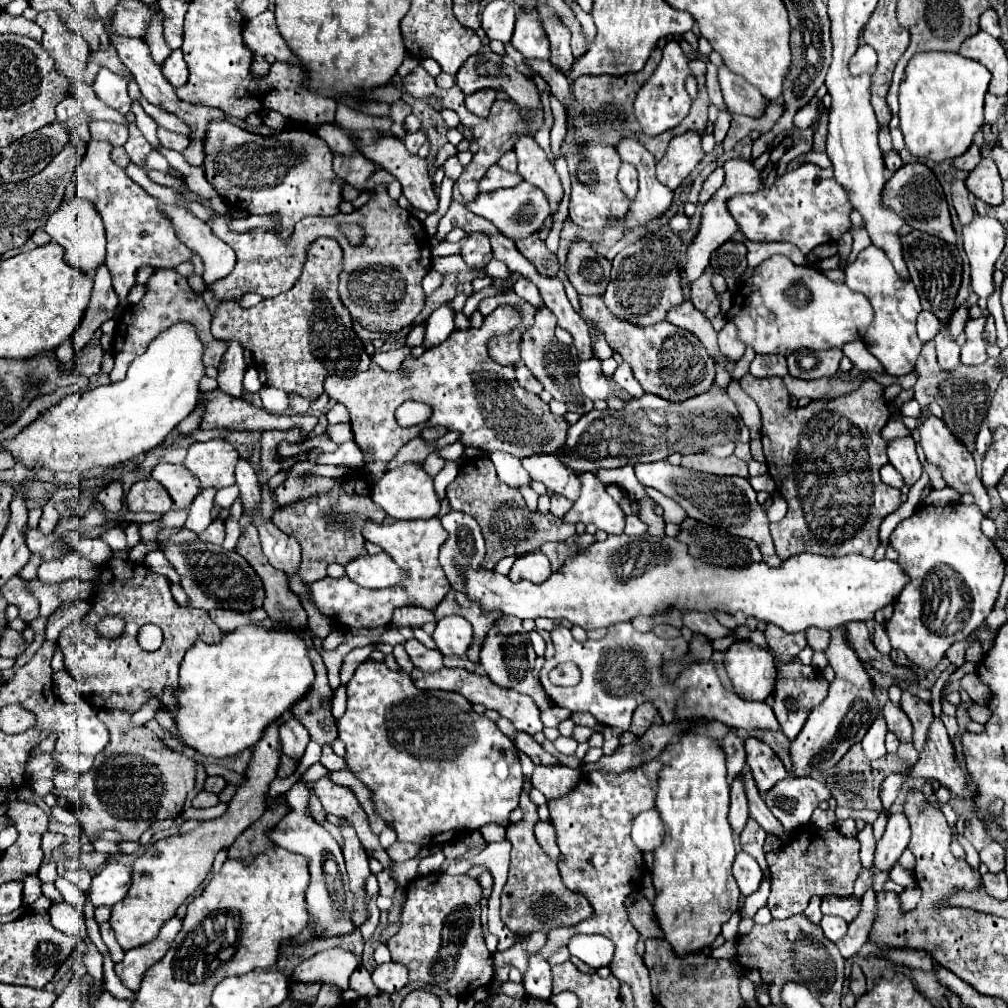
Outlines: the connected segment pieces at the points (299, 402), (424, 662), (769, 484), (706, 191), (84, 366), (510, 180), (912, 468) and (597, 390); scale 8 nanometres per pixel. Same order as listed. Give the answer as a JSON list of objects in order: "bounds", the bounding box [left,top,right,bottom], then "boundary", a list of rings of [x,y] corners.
[{"bounds":[290,393,312,413],"boundary":[[[296,393],[290,395],[290,409],[292,409],[294,413],[306,413],[306,411],[310,409],[310,403],[312,403],[312,401],[308,401],[308,399],[304,399],[304,397],[296,397]]]},{"bounds":[406,639,442,673],"boundary":[[[410,639],[406,641],[406,653],[408,657],[412,659],[414,667],[418,669],[424,669],[426,673],[434,673],[442,667],[442,653],[440,651],[432,651],[428,647],[424,647],[420,641],[416,639]]]},{"bounds":[750,473,776,493],"boundary":[[[768,473],[758,475],[758,477],[750,477],[750,485],[756,491],[766,491],[766,493],[774,493],[776,491],[776,485],[774,485],[774,481],[772,481],[772,477]]]},{"bounds":[698,167,724,203],"boundary":[[[718,167],[718,169],[714,169],[714,171],[708,175],[708,179],[704,181],[702,191],[700,191],[700,199],[698,199],[698,201],[700,201],[700,203],[706,203],[722,183],[724,183],[724,169]]]},{"bounds":[75,345,104,378],"boundary":[[[88,345],[84,351],[76,353],[77,363],[75,373],[82,373],[82,375],[85,375],[87,378],[98,374],[102,355],[104,355],[104,349],[102,349],[100,345],[94,345],[94,347]]]},{"bounds":[478,165,522,191],"boundary":[[[492,165],[488,169],[488,173],[480,179],[478,191],[494,191],[500,187],[514,187],[522,181],[522,177],[518,173],[508,173],[504,169],[500,169],[498,165]]]},{"bounds":[888,437,922,487],"boundary":[[[902,437],[902,439],[894,439],[888,445],[888,457],[890,463],[900,471],[900,475],[904,477],[904,485],[912,487],[920,475],[922,475],[922,465],[918,461],[916,455],[916,445],[912,437]]]},{"bounds":[578,357,608,401],"boundary":[[[592,357],[588,361],[580,361],[580,365],[578,365],[578,381],[580,381],[582,393],[586,397],[590,397],[592,401],[608,399],[608,381],[602,375],[598,359]]]}]

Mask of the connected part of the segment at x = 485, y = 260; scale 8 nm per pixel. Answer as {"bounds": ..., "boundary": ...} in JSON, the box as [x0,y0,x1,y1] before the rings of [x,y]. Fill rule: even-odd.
{"bounds":[462,233,492,271],"boundary":[[[472,233],[462,241],[462,259],[470,271],[484,269],[492,259],[490,241],[484,233]]]}

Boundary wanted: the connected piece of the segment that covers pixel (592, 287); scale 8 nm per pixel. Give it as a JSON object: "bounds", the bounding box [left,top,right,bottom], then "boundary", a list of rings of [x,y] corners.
{"bounds":[566,241,610,295],"boundary":[[[586,241],[570,243],[566,275],[578,295],[604,295],[610,281],[610,261],[600,257]]]}

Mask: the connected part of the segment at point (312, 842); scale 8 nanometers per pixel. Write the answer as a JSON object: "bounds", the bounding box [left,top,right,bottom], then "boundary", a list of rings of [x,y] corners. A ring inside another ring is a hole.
{"bounds":[270,781,354,937],"boundary":[[[298,781],[292,785],[292,789],[286,793],[286,801],[290,803],[292,811],[270,831],[270,839],[294,853],[300,853],[304,857],[308,857],[308,867],[310,867],[310,887],[306,891],[306,903],[308,903],[308,911],[316,921],[316,935],[318,937],[338,937],[338,935],[348,935],[354,931],[350,913],[352,913],[352,891],[348,889],[348,875],[346,875],[346,867],[344,867],[344,857],[342,857],[342,849],[340,845],[334,841],[334,837],[320,825],[314,821],[310,807],[308,807],[308,799],[310,799],[310,787],[304,781]],[[330,885],[342,885],[342,897],[344,897],[344,905],[342,909],[336,909],[334,905],[334,897],[332,897],[332,889]]]}

